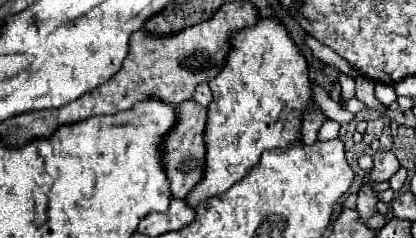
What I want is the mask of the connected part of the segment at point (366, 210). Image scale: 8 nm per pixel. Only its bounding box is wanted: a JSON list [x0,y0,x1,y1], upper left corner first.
[356,187,378,221]

